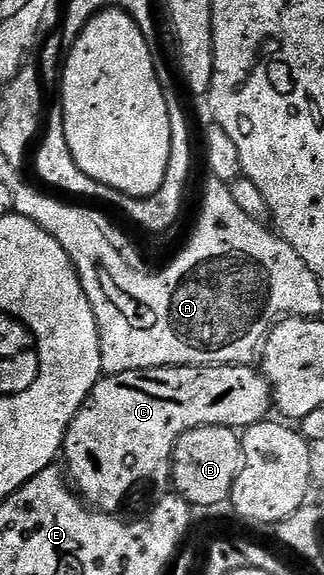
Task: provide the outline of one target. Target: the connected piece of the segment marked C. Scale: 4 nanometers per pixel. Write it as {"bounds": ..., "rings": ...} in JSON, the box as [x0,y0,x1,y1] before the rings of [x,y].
{"bounds":[62,366,274,513],"rings":[[[185,366],[139,368],[113,376],[101,375],[64,435],[62,461],[68,467],[71,487],[89,509],[119,513],[116,500],[136,480],[164,476],[164,472],[172,475],[172,447],[182,434],[206,424],[243,430],[265,419],[274,404],[272,388],[254,369],[252,366]]]}

